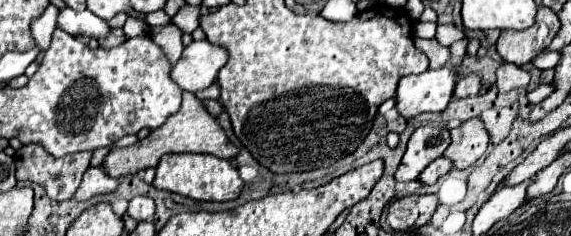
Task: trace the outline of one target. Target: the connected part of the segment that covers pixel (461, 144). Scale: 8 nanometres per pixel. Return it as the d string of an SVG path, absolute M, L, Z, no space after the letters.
M468 119L462 127L452 129L452 143L444 151L444 157L448 157L456 169L466 169L474 165L488 147L488 131L482 123L482 119Z

